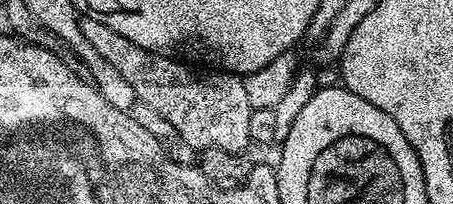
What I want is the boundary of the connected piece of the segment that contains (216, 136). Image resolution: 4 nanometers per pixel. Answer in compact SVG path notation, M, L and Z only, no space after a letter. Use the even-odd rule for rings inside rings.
M87 16L80 18L80 27L82 36L86 36L93 48L124 77L126 84L134 88L137 99L164 116L195 151L222 148L239 154L249 149L252 105L246 97L246 84L241 75L227 72L199 74L196 71L199 69L175 57L138 48L134 40L118 36L114 28L106 28L106 24Z

